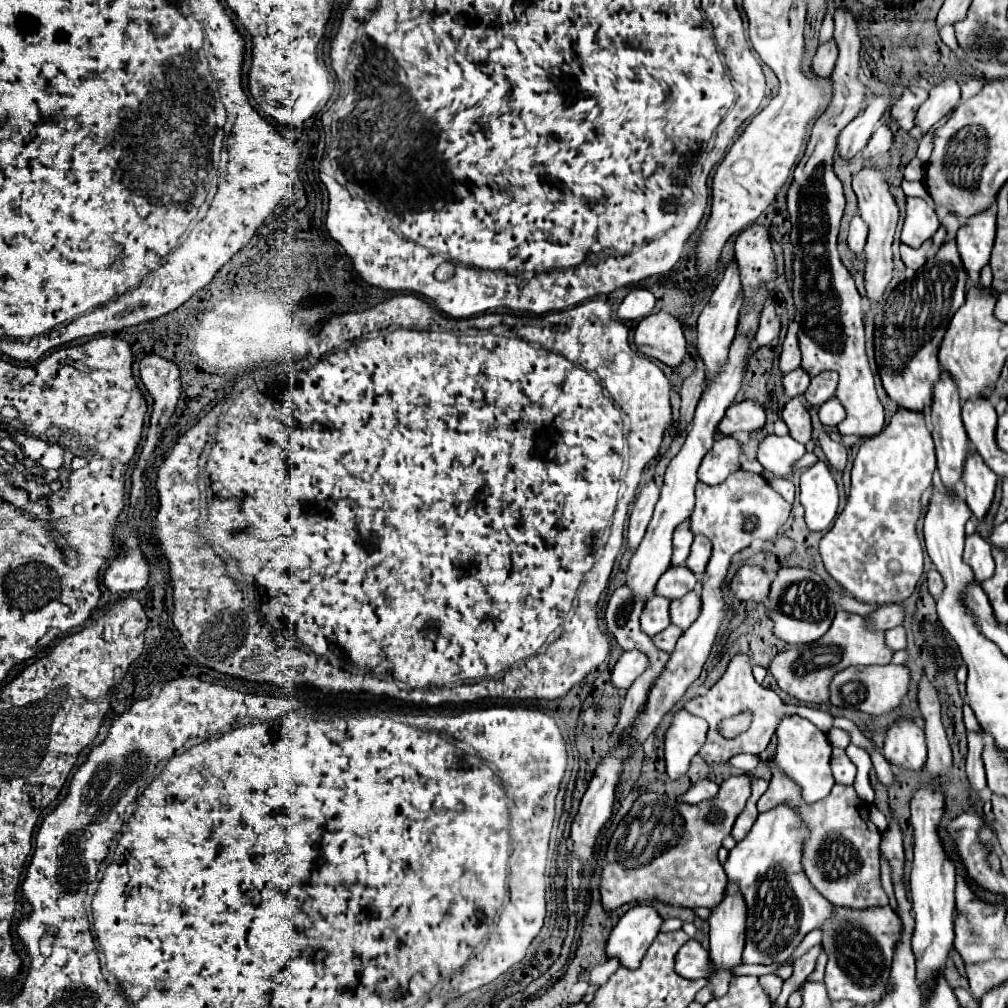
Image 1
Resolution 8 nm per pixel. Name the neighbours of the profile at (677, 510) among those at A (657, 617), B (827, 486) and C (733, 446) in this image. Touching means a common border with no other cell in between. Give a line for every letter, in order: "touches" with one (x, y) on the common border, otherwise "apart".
A: touches (650, 599)
B: apart
C: touches (702, 460)

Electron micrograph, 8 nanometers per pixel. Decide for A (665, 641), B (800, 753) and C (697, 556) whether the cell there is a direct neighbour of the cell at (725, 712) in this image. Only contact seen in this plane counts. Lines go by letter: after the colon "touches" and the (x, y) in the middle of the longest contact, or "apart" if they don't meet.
A: apart
B: touches (804, 718)
C: apart

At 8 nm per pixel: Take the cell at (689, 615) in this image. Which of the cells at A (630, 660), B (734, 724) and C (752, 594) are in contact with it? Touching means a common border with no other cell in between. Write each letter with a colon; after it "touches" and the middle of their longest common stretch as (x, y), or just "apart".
A: apart
B: apart
C: apart

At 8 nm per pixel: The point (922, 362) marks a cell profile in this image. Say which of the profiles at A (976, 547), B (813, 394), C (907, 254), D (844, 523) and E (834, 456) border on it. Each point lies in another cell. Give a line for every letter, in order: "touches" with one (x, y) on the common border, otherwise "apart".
A: apart
B: apart
C: touches (923, 265)
D: touches (911, 410)
E: apart

